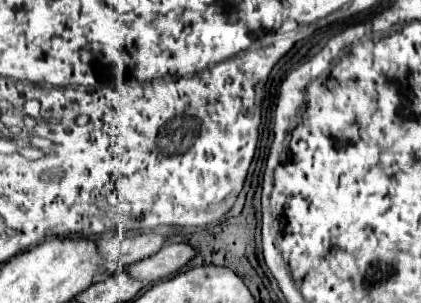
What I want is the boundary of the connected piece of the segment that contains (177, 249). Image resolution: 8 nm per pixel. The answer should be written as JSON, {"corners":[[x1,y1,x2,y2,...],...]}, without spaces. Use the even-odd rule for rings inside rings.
{"corners":[[168,244,162,250,158,250,156,254,130,264,128,266,128,276,132,280,144,282,144,284,154,284,170,274,174,274,176,270,180,270,192,256,196,254,196,250,188,244]]}

